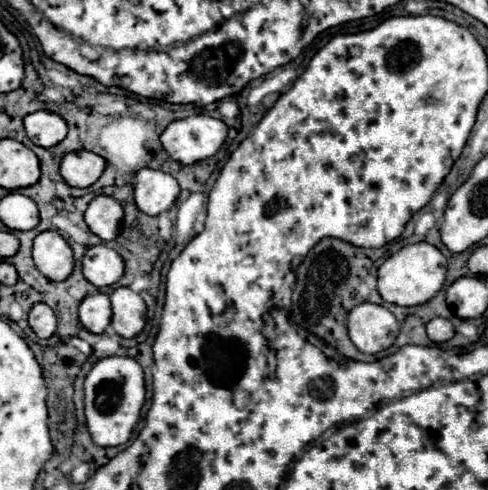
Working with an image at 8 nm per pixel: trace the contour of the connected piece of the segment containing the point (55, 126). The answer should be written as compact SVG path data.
M45 110L27 114L23 118L23 126L25 126L29 140L41 148L51 148L67 136L65 120L53 112L45 112Z

